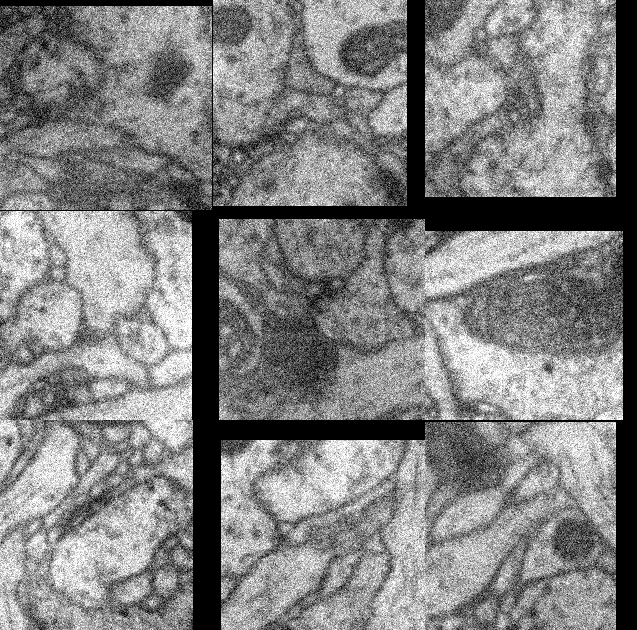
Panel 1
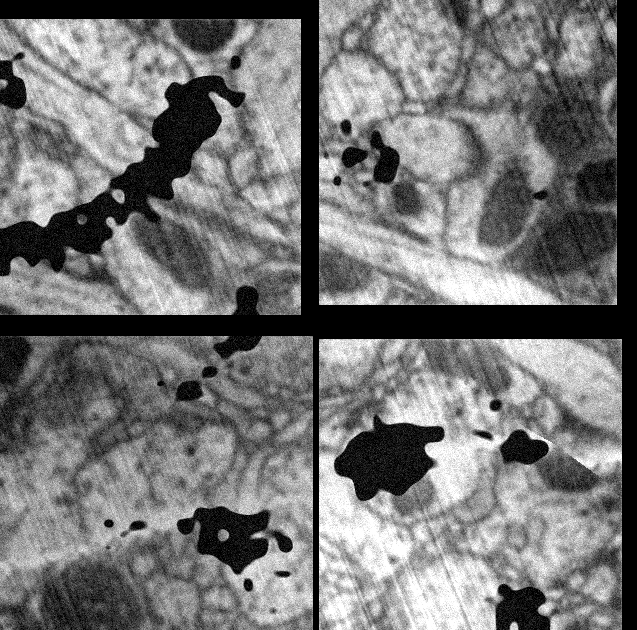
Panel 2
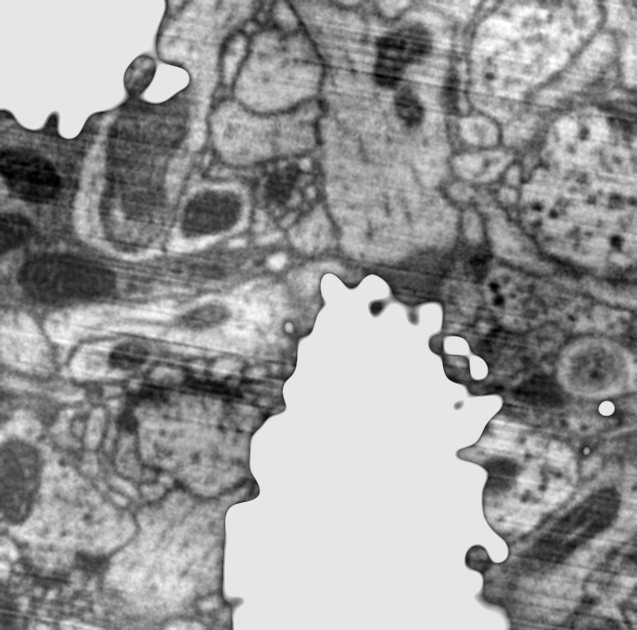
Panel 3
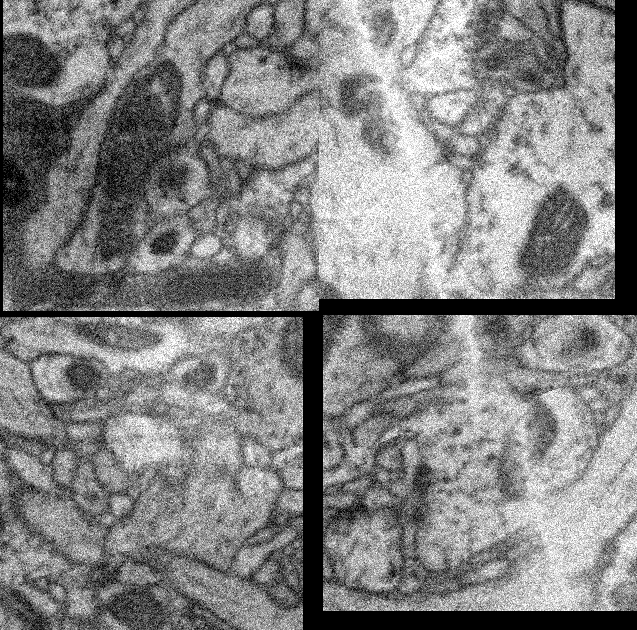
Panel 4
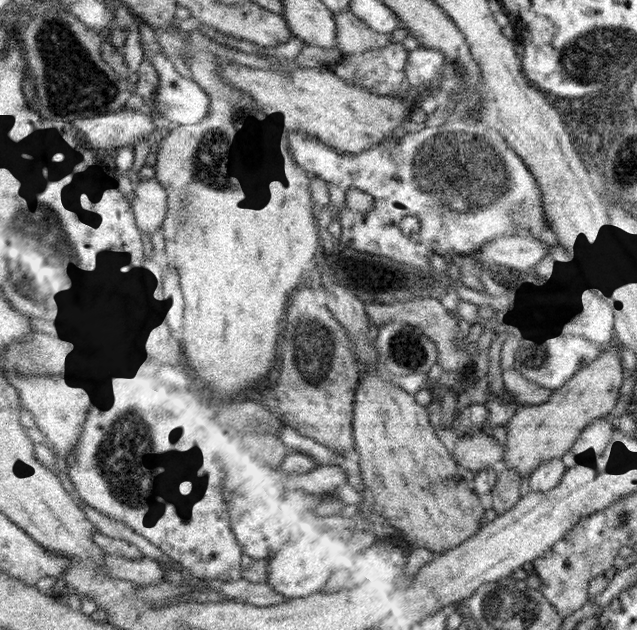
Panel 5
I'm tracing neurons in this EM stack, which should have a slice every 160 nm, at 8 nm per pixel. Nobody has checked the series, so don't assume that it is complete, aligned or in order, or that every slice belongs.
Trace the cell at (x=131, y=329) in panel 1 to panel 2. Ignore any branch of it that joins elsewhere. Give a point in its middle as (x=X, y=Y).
(x=243, y=165)

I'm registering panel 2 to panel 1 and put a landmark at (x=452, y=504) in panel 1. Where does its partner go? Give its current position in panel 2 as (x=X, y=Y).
(x=591, y=292)

